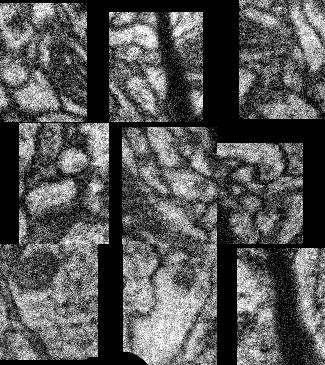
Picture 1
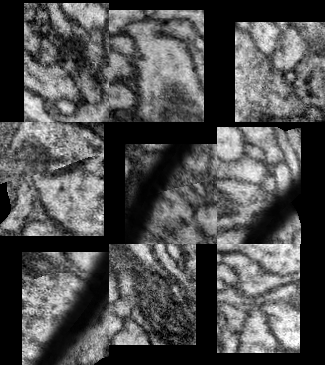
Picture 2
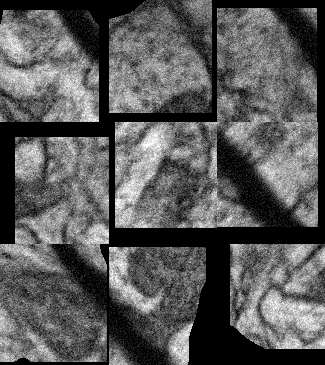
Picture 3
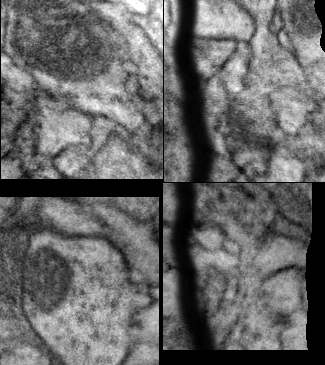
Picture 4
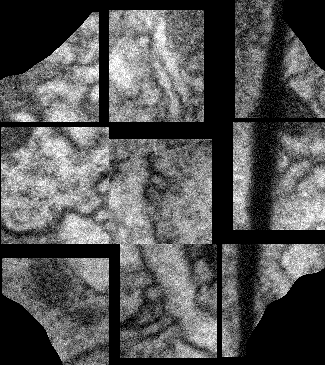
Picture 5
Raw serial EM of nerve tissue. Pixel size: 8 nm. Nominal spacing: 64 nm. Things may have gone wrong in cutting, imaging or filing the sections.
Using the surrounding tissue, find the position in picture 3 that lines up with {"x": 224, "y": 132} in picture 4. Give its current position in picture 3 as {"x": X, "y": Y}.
{"x": 204, "y": 178}

